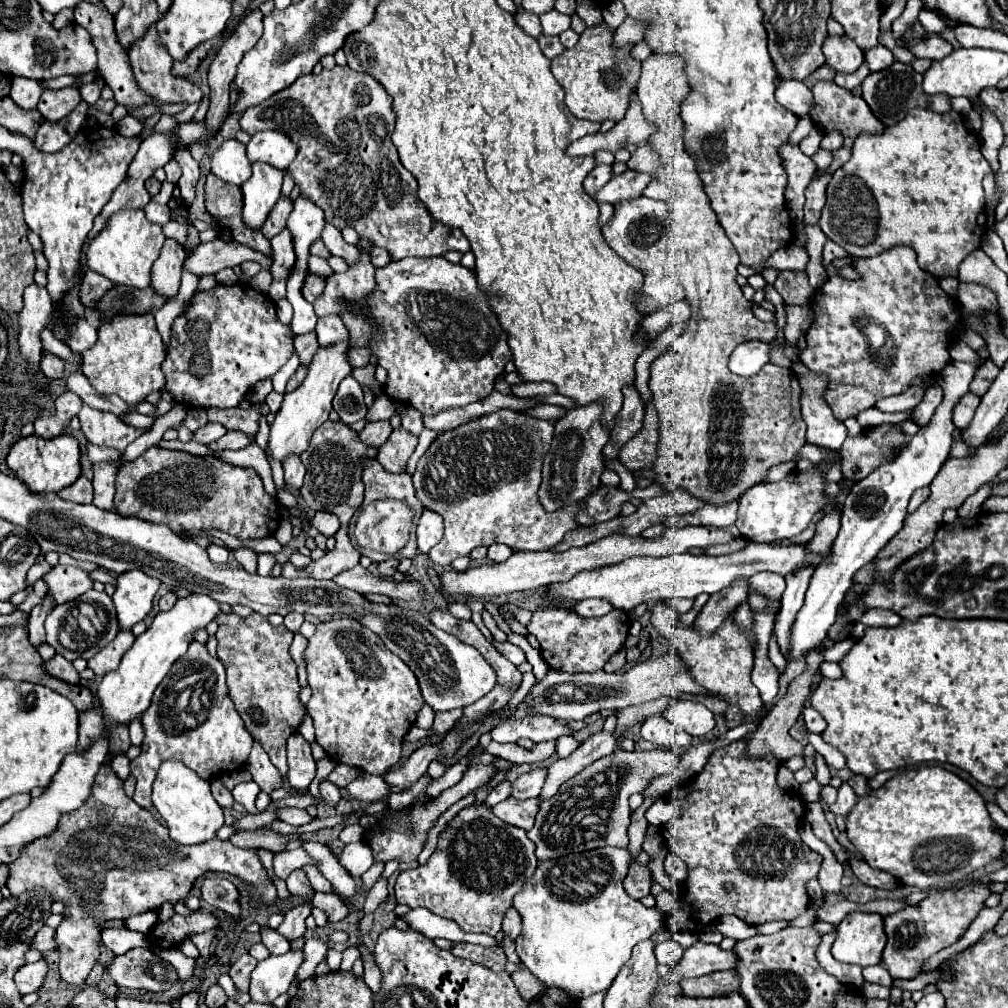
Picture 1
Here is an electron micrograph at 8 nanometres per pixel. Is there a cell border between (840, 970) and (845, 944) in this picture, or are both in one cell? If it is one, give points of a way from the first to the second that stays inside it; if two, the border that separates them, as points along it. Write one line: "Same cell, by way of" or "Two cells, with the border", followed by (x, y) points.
Two cells, with the border (837, 926), (837, 937), (835, 938), (834, 944), (832, 945), (832, 955), (842, 963), (847, 963), (850, 965), (860, 965), (860, 967), (863, 968)

